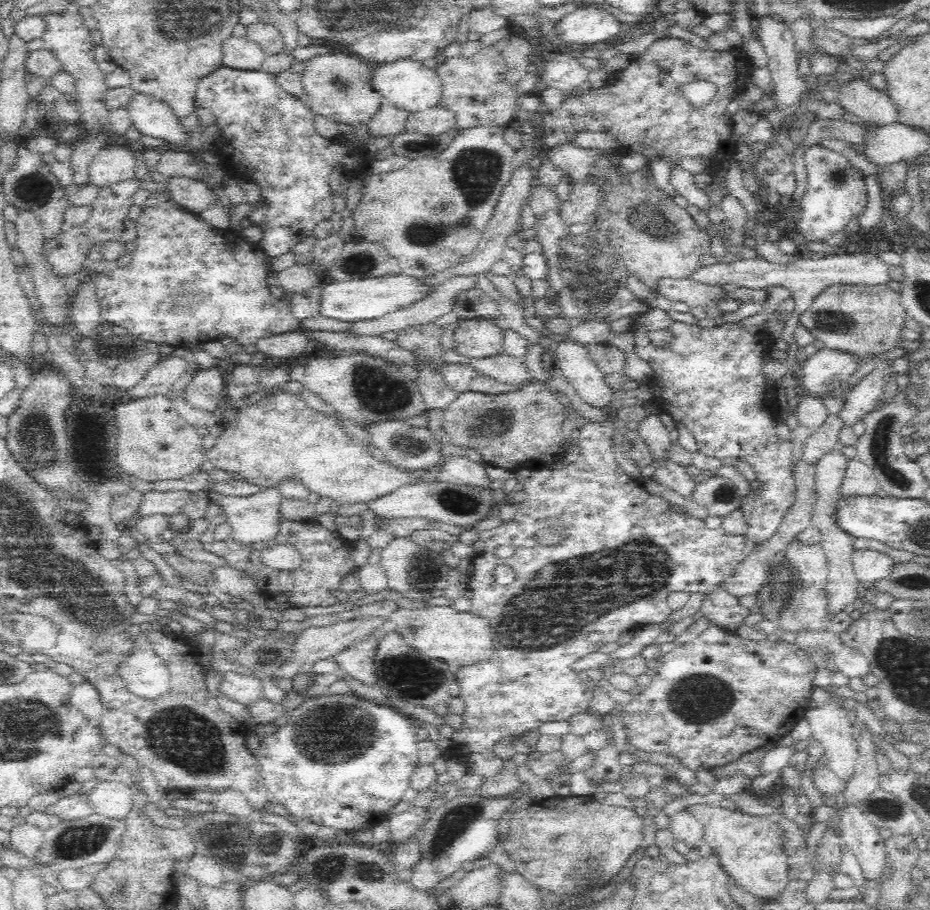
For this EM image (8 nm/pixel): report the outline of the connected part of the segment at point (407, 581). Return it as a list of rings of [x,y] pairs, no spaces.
[[[393,536],[392,540],[380,549],[381,565],[387,572],[387,586],[400,592],[402,596],[426,600],[442,596],[442,590],[448,582],[444,558],[433,548],[423,548],[405,536]]]

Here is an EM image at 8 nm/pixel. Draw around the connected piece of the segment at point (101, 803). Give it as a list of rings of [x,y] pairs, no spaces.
[[[106,780],[106,782],[98,781],[98,786],[89,791],[90,802],[93,808],[93,812],[109,816],[110,818],[126,818],[128,812],[130,812],[133,804],[132,787],[128,788],[124,782],[112,782],[112,780]]]

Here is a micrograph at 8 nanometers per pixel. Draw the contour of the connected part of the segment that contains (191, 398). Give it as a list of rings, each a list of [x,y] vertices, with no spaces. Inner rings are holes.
[[[213,365],[194,373],[190,384],[183,389],[182,396],[190,406],[212,412],[216,406],[223,406],[226,374]]]

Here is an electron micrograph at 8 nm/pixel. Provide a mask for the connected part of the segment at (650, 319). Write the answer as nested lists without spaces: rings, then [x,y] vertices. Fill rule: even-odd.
[[[658,307],[651,308],[646,314],[637,317],[631,329],[635,342],[634,351],[642,360],[649,362],[653,370],[649,385],[654,396],[669,402],[667,412],[674,416],[675,422],[683,423],[692,431],[697,442],[697,450],[721,461],[740,458],[751,466],[755,472],[755,480],[758,480],[758,491],[756,494],[751,491],[747,499],[741,498],[738,509],[746,521],[746,532],[743,535],[755,545],[772,538],[786,514],[795,505],[797,488],[792,474],[794,458],[790,445],[777,436],[774,428],[782,406],[775,400],[776,391],[773,382],[766,379],[761,372],[765,363],[761,357],[766,354],[766,346],[758,345],[760,340],[756,333],[745,331],[739,323],[726,322],[702,328],[697,324],[673,320],[668,311]],[[651,329],[670,329],[675,338],[667,345],[655,346],[647,337]]]

